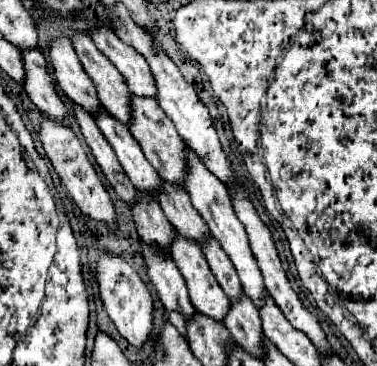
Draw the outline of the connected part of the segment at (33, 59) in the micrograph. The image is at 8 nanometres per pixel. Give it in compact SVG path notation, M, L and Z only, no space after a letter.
M30 51L28 55L24 55L24 69L26 69L24 89L26 89L28 97L32 99L32 103L50 119L64 123L66 107L56 91L56 85L52 83L52 77L48 71L48 61L46 61L44 53Z

